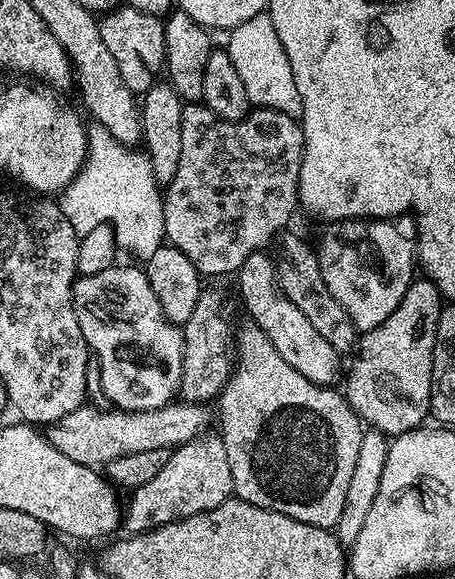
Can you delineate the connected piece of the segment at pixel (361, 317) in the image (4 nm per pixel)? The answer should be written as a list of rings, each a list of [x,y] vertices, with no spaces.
[[[347,220],[341,229],[343,242],[321,250],[319,264],[337,304],[349,312],[356,330],[366,332],[377,328],[377,324],[385,324],[393,308],[401,304],[417,274],[417,246],[387,220],[371,220],[366,224]]]

